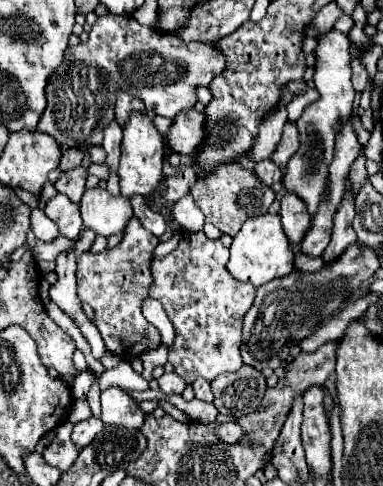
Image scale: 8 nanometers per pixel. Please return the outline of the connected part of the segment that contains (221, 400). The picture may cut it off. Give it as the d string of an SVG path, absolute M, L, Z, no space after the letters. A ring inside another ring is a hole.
M242 365L236 373L218 375L212 381L214 407L222 415L240 419L258 409L266 393L266 377L254 367Z

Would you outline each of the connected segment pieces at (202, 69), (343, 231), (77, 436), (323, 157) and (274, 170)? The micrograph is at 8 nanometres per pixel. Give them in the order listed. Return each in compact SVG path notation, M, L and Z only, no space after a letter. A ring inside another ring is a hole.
M104 15L98 17L90 31L90 39L85 43L71 46L66 57L68 63L74 63L74 73L54 73L54 79L50 79L46 87L48 107L38 123L38 131L52 135L60 145L66 147L84 147L84 145L100 145L102 143L102 131L112 121L114 115L114 103L116 103L116 91L130 91L130 95L144 101L146 111L150 115L162 115L162 117L176 117L182 111L190 111L196 105L196 89L208 87L210 81L224 73L226 61L224 55L216 49L214 43L202 43L192 41L186 43L176 35L162 35L160 31L152 27L140 25L134 17L122 17L122 15Z
M346 189L342 207L338 209L338 215L334 215L334 235L332 235L330 247L326 247L326 255L322 255L324 265L334 263L346 251L348 245L356 243L356 233L352 229L352 219L354 219L354 203L352 201L354 201L354 197Z
M90 417L86 421L76 423L74 431L72 431L72 439L78 445L78 449L86 447L86 443L92 443L92 439L100 433L102 427L104 427L104 423L98 417Z
M330 29L322 35L318 35L318 47L316 47L316 73L314 73L314 85L320 93L318 103L310 105L306 113L296 121L300 129L300 149L298 153L288 161L284 169L284 187L290 193L300 195L300 199L306 201L310 215L318 209L318 199L322 197L322 191L326 189L326 171L332 163L332 151L334 151L334 127L342 123L342 119L348 119L354 105L354 87L352 87L352 69L350 69L350 41L344 33Z
M270 159L258 161L258 163L254 165L254 171L256 171L256 175L258 175L266 185L272 185L272 183L276 183L276 181L282 179L280 167L278 167L274 161L270 161Z

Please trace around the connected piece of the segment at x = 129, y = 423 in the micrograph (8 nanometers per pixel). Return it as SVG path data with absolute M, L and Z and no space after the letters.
M108 387L102 391L102 415L106 425L122 425L126 429L140 429L144 423L144 411L140 403L132 399L120 387Z

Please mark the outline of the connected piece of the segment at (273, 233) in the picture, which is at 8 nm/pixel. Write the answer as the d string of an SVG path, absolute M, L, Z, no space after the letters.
M266 213L260 217L248 219L232 241L228 273L238 281L252 283L254 287L260 287L260 285L264 285L276 277L290 275L292 271L294 271L294 253L292 253L288 237L282 229L280 215L278 213Z

